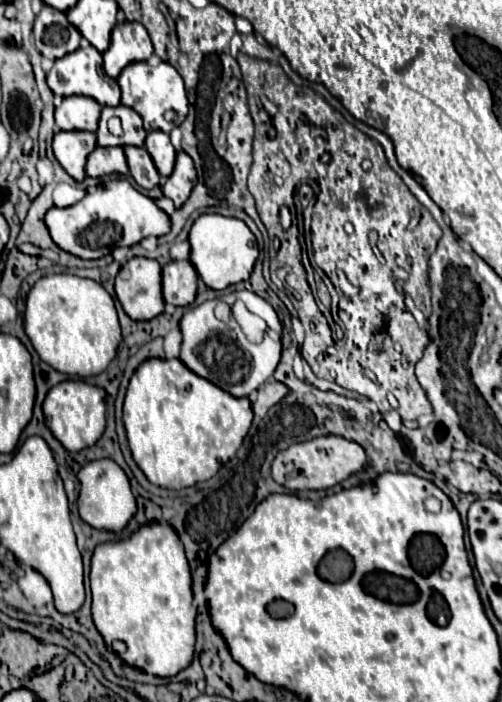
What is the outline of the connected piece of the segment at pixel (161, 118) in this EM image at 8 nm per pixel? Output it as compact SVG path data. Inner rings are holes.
M136 62L128 64L124 72L118 76L118 86L122 90L122 104L136 110L140 118L144 120L144 128L150 130L162 130L170 132L174 126L180 126L188 114L188 98L184 90L184 80L178 74L174 66L168 62L160 62L156 66L150 66L148 62Z

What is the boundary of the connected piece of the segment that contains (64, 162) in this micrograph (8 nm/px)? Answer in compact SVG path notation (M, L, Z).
M56 132L52 150L60 166L78 182L86 178L86 158L96 148L96 136L92 132Z

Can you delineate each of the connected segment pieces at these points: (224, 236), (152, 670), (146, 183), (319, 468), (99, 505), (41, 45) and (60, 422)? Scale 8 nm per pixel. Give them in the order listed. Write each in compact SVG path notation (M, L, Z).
M202 214L190 228L190 262L196 268L198 276L212 290L224 290L232 284L244 282L250 278L254 262L258 258L258 248L254 234L238 218L226 218L220 214Z
M152 522L128 540L98 544L90 568L92 620L106 646L120 638L128 644L124 662L152 676L170 678L188 668L194 658L194 618L190 568L178 534Z
M124 146L124 154L130 166L130 174L136 180L138 186L150 190L154 186L158 186L160 182L160 174L156 172L156 166L152 162L152 158L148 156L146 148L136 148L136 146Z
M318 436L278 452L272 462L272 478L288 490L322 490L332 488L362 468L366 468L366 454L360 444L342 436Z
M94 460L88 462L78 472L80 492L78 492L78 514L80 518L96 530L120 532L128 526L132 516L136 514L136 498L132 494L128 476L114 460Z
M46 4L42 6L34 22L34 42L44 58L58 60L74 52L80 46L80 40L80 32L68 22L64 12Z
M64 380L50 388L42 404L44 422L54 438L72 452L94 446L106 426L106 392L98 386L90 386L80 380Z

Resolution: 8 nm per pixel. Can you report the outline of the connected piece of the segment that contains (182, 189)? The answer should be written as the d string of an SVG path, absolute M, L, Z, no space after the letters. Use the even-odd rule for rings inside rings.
M180 150L178 156L176 156L174 172L164 182L162 192L164 192L164 196L168 196L174 202L176 208L180 208L186 202L186 198L190 196L190 192L194 188L194 182L196 182L194 162L184 150Z

